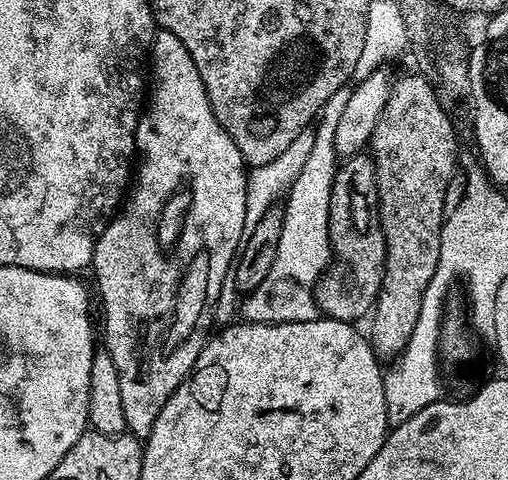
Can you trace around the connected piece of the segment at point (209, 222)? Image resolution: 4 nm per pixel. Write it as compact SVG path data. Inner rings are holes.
M159 29L155 32L155 38L151 40L151 50L149 52L149 67L155 70L155 88L150 88L149 102L146 104L145 110L139 116L139 124L137 125L137 133L135 134L135 150L138 158L143 158L143 164L138 164L137 178L133 183L133 190L130 192L129 198L122 204L121 210L98 232L95 241L95 252L91 258L91 267L95 275L99 278L99 299L103 302L103 331L101 327L101 335L107 338L105 349L113 357L113 365L117 365L117 381L121 381L121 406L125 409L125 425L127 431L134 435L136 439L146 440L148 433L153 429L153 423L157 421L157 415L161 413L161 409L165 409L165 401L169 401L169 397L173 397L173 393L177 389L177 385L181 385L181 381L185 381L185 377L193 369L193 365L197 361L197 357L201 353L201 349L207 344L209 332L211 327L211 314L215 311L215 302L219 299L219 294L223 291L223 282L227 279L227 270L231 267L231 262L234 264L237 259L237 252L245 238L243 230L245 229L245 197L247 196L247 176L249 174L248 168L245 166L241 153L237 153L237 145L233 145L233 137L229 137L229 133L225 133L225 129L221 129L221 125L217 121L217 117L213 117L213 109L209 97L205 93L205 81L201 81L201 73L197 73L197 65L193 65L193 57L189 57L189 49L185 49L185 45L181 45L181 40L178 37L173 37L173 33Z

